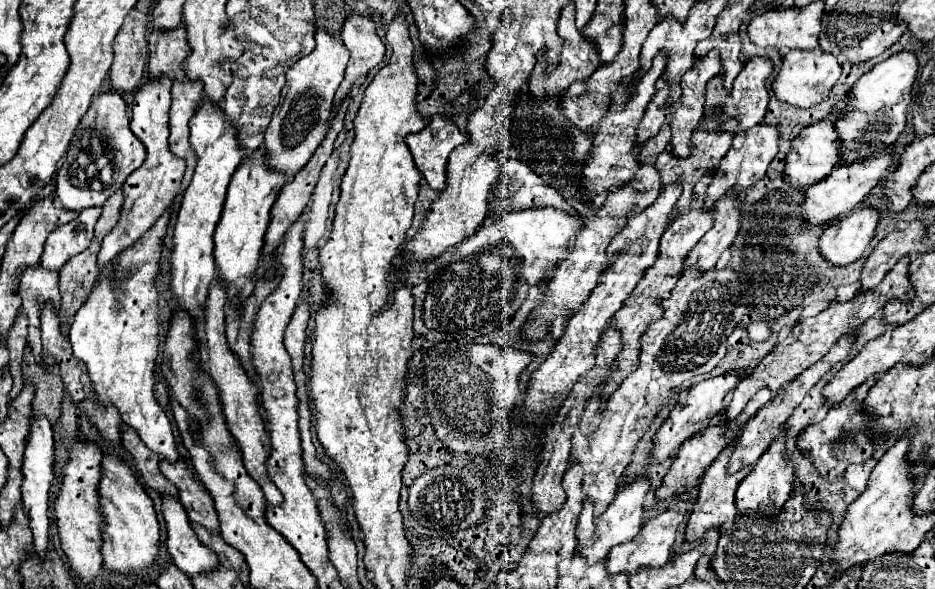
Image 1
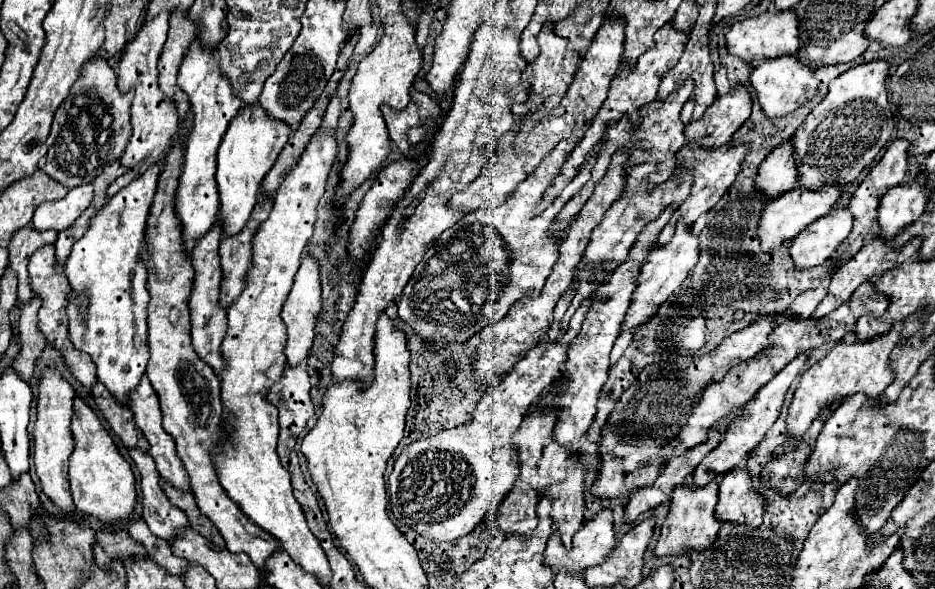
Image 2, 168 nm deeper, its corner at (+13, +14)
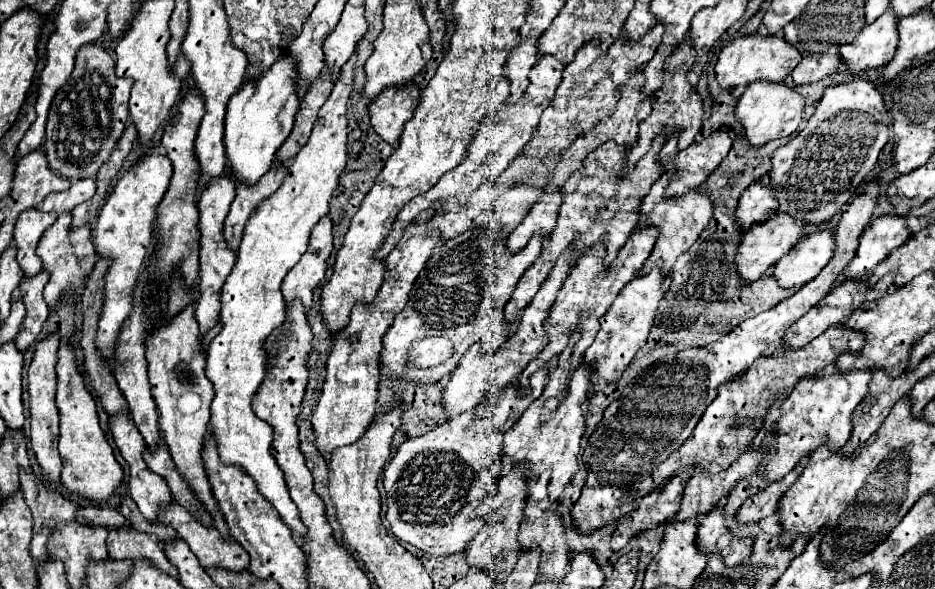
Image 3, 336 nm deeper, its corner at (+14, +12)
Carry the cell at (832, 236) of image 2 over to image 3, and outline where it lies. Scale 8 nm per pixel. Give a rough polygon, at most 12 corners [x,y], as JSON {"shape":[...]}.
{"shape":[[820,228],[776,262],[772,274],[800,288],[834,256],[834,230]]}

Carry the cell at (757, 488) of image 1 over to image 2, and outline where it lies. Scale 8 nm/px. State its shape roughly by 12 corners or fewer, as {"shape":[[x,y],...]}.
{"shape":[[747,470],[721,478],[719,522],[759,528],[763,498]]}

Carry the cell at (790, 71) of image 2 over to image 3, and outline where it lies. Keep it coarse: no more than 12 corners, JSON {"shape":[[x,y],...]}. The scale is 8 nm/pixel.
{"shape":[[754,80],[736,116],[760,146],[796,134],[806,98],[786,82]]}

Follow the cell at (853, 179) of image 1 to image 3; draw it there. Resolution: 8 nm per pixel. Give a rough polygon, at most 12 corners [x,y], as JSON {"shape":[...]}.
{"shape":[[776,212],[744,232],[736,254],[748,284],[802,238],[804,220]]}

